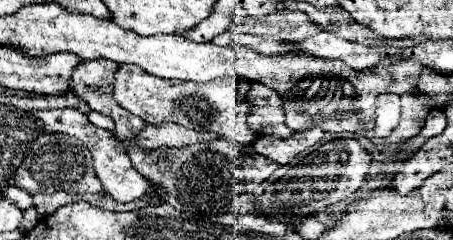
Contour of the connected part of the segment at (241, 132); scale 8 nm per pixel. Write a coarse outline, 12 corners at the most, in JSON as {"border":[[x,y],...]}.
{"border":[[126,64],[114,100],[156,126],[216,132],[236,146],[256,134],[244,92],[160,80]]}

